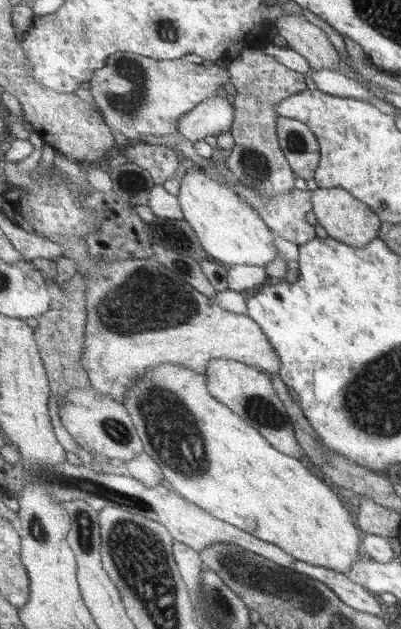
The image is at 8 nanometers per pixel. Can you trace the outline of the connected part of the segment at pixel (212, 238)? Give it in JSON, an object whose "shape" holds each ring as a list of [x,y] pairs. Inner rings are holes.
{"shape":[[[191,171],[179,181],[180,193],[177,196],[184,211],[184,221],[188,222],[190,228],[194,230],[200,240],[200,245],[208,255],[228,268],[234,265],[266,266],[278,258],[278,247],[274,243],[271,228],[267,226],[254,207],[250,207],[246,201],[242,202],[231,189],[199,171]]]}

